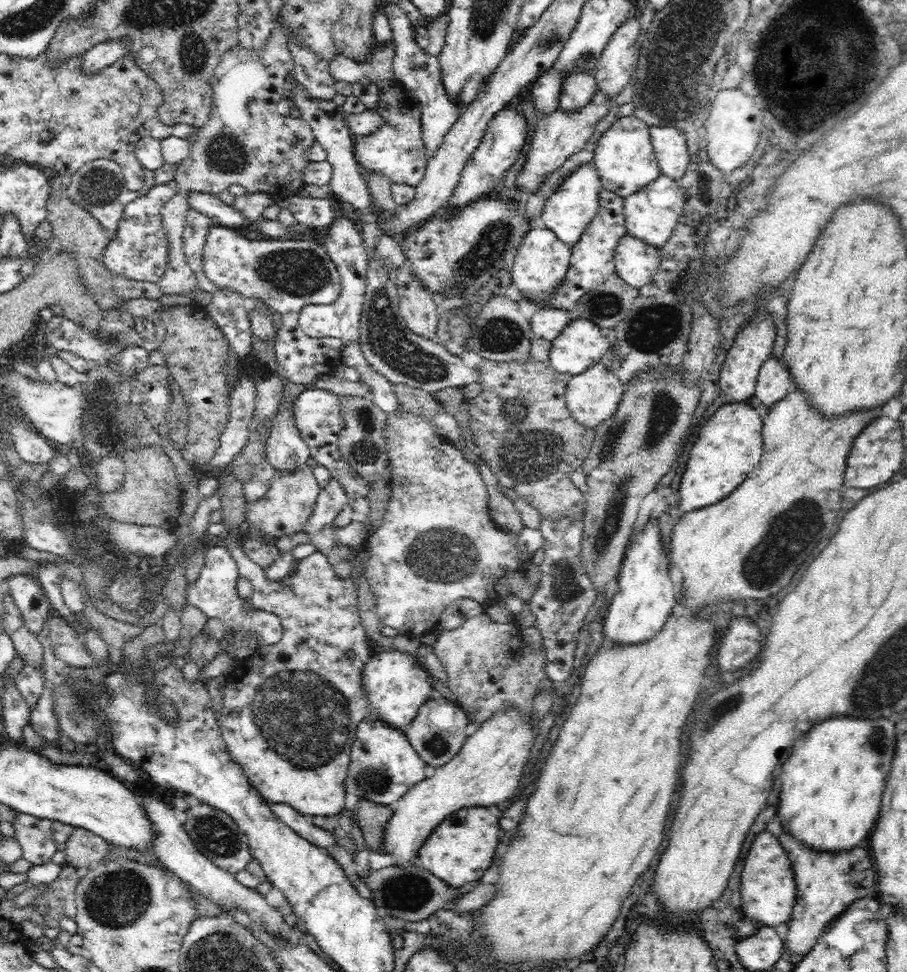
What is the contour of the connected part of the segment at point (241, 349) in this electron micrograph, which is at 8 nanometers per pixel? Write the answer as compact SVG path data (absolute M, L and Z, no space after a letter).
M217 288L213 293L211 304L206 306L208 316L221 328L229 346L244 360L251 355L252 345L249 312L244 305L244 297L232 288Z

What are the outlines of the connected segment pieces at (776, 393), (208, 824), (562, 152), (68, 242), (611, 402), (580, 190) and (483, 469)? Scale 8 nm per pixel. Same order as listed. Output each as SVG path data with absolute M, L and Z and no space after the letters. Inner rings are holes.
M772 357L762 364L757 376L755 395L766 408L788 394L790 375L789 368L778 358Z
M190 800L190 808L187 810L186 822L183 825L196 849L230 874L234 875L236 872L246 869L248 862L253 859L248 838L234 819L206 802Z
M598 88L590 102L581 109L568 111L559 106L552 114L544 115L537 120L534 138L525 151L526 162L522 169L518 169L516 180L519 191L527 189L532 194L551 172L560 168L568 157L584 148L596 124L609 112L610 103L606 98L607 96Z
M56 173L50 176L50 196L46 203L47 221L53 229L53 245L63 252L68 252L75 256L78 264L80 277L83 284L88 288L90 295L94 298L97 306L102 310L108 310L116 307L119 303L129 299L146 298L157 300L163 296L162 290L156 283L143 281L130 281L124 276L118 276L110 273L104 263L102 256L108 246L109 238L106 228L96 217L93 217L88 210L74 202L67 193L66 179Z
M600 362L588 367L584 372L572 375L565 392L566 406L578 423L582 423L584 427L595 429L617 410L624 389L623 382Z
M592 162L577 166L577 169L574 169L548 197L548 200L545 200L541 218L546 228L572 248L586 232L586 228L589 228L590 222L598 212L601 187L600 175Z
M484 460L477 462L477 469L489 492L490 516L496 525L508 531L519 533L523 528L520 513L516 511L515 504L500 492L500 483L490 466Z

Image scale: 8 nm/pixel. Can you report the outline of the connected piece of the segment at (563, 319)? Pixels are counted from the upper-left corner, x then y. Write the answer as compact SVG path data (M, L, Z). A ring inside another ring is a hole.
M544 307L539 309L529 321L536 337L553 341L574 316L575 311Z

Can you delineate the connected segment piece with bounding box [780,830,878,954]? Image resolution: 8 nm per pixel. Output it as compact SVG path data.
M786 830L780 834L780 842L784 850L790 854L790 862L796 872L796 884L798 884L798 900L794 906L794 914L788 921L789 931L785 948L790 948L791 954L808 954L814 946L816 938L820 936L822 928L832 922L836 916L842 915L850 904L857 898L872 896L878 892L874 886L877 884L877 874L872 870L870 860L870 842L858 844L849 851L818 852L814 848L808 848L806 844L798 842L798 838L790 836Z

